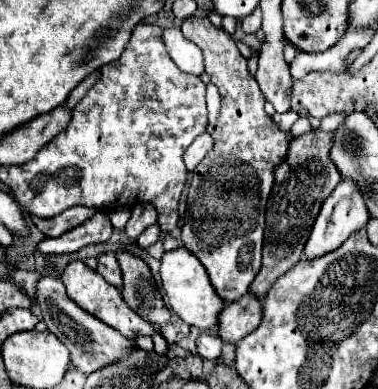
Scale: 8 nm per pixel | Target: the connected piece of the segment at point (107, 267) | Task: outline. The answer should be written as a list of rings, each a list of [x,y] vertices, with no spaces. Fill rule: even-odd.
[[[111,252],[101,254],[101,256],[99,256],[97,272],[99,272],[111,286],[115,286],[115,288],[121,290],[121,286],[123,286],[123,278],[121,278],[121,268],[119,268],[119,264],[117,264],[115,254],[111,254]]]

